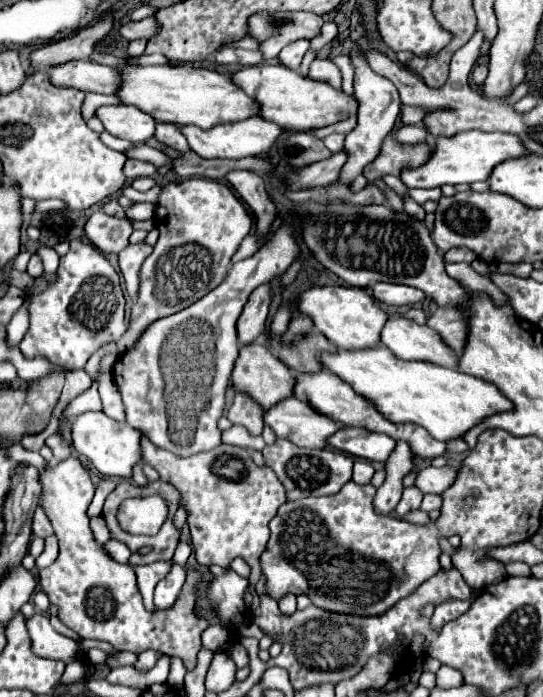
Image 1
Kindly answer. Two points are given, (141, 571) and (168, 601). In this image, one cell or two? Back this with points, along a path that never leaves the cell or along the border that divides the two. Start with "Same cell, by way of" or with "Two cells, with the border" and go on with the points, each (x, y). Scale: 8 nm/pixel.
Two cells, with the border (156, 609), (156, 606), (154, 605), (155, 586), (157, 586), (157, 584), (163, 578), (165, 578), (165, 576), (167, 576), (174, 563)

